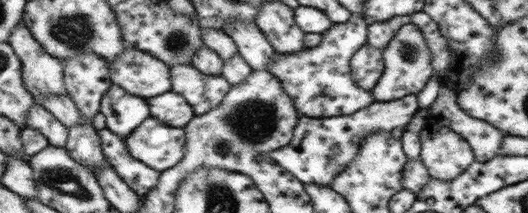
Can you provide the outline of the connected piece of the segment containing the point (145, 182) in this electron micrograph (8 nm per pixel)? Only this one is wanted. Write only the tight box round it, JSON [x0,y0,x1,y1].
[96,128,161,196]

